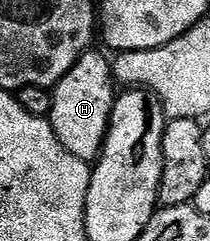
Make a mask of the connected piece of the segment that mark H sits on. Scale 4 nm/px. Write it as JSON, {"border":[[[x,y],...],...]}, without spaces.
{"border":[[[98,49],[84,52],[76,61],[76,65],[68,69],[65,77],[54,84],[52,88],[54,100],[49,121],[60,145],[64,145],[64,149],[72,153],[72,157],[94,161],[102,152],[116,98],[114,87],[116,88],[116,80],[111,60],[105,59]]]}

